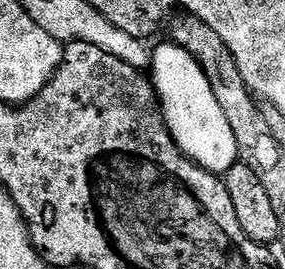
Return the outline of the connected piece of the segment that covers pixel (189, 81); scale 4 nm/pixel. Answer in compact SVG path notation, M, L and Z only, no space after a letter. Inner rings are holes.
M164 43L151 53L151 80L161 103L161 113L177 146L197 165L207 171L224 175L232 165L238 164L235 134L227 115L211 89L211 83L200 63L183 47Z

